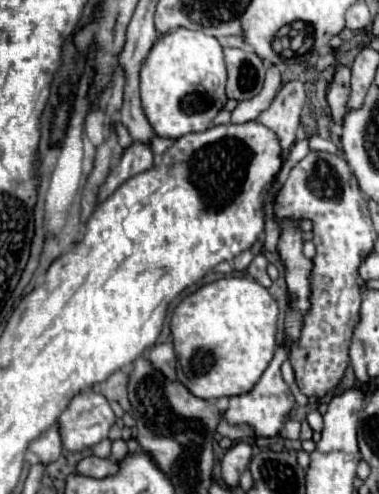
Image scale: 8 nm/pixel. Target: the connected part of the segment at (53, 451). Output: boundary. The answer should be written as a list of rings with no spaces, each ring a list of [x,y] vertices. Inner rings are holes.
[[[53,424],[47,432],[43,432],[43,436],[33,440],[29,450],[35,452],[43,464],[55,462],[63,452],[63,442],[59,436],[59,424]]]

